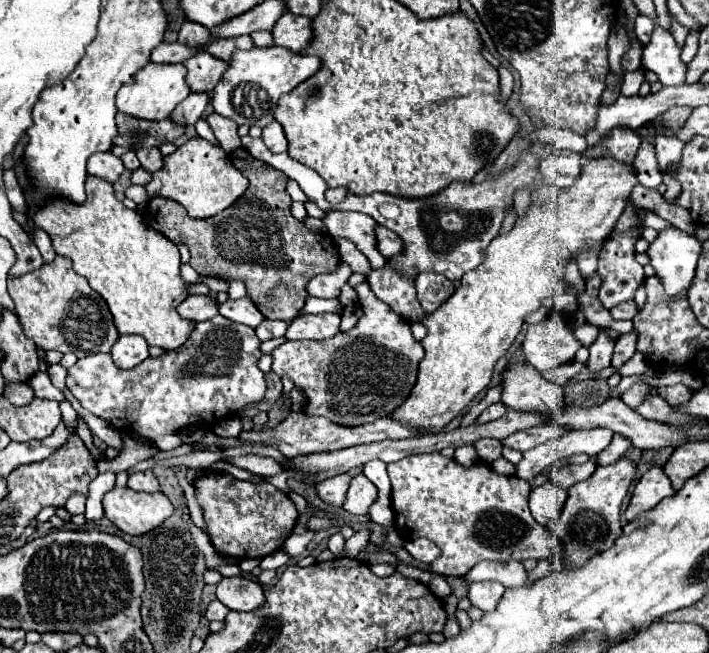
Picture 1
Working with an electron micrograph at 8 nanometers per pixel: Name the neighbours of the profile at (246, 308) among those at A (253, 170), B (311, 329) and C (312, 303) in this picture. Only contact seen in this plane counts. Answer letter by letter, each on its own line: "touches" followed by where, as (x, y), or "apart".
A: touches (255, 305)
B: apart
C: apart

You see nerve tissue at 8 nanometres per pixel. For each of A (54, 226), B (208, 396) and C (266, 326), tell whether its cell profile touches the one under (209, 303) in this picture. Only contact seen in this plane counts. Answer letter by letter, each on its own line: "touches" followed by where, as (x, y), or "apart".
A: touches (180, 314)
B: touches (208, 318)
C: apart

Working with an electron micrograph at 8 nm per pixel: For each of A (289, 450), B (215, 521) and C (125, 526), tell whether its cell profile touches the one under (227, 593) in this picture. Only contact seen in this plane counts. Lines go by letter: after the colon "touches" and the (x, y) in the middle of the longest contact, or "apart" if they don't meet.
A: apart
B: apart
C: apart

